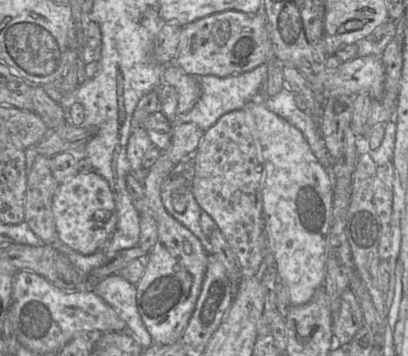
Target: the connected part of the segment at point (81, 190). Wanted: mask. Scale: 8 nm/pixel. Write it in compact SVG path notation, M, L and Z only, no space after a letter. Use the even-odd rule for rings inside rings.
M78 173L60 183L53 197L52 212L58 239L84 255L90 255L110 239L117 225L117 211L109 183L98 173Z

